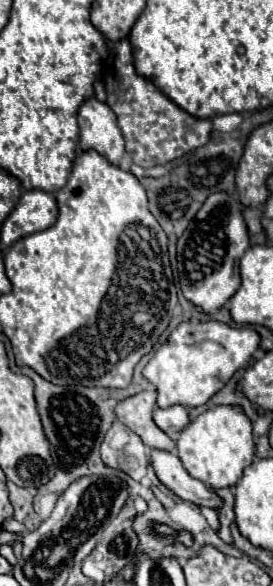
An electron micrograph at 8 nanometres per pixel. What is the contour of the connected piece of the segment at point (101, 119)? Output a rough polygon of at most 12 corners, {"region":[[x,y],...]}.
{"region":[[91,96],[77,120],[81,148],[119,164],[125,142],[109,104]]}

